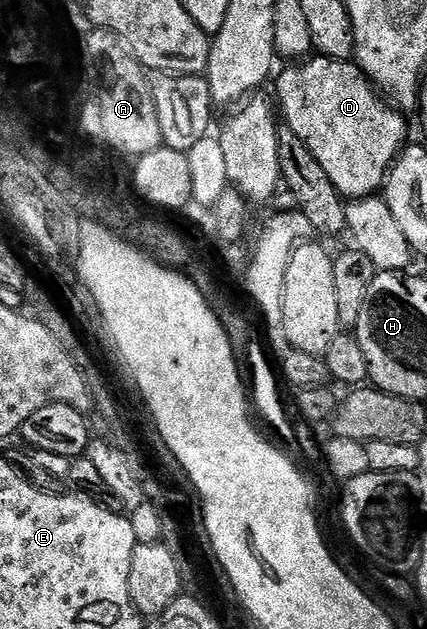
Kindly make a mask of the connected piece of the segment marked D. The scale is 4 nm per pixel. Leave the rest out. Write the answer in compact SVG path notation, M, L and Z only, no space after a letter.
M312 55L299 63L289 65L292 65L289 69L281 71L280 78L279 73L275 78L276 97L280 100L278 113L283 124L290 131L294 131L294 135L298 135L298 139L302 139L306 147L310 147L310 155L318 159L322 171L326 171L330 183L334 183L341 197L363 199L379 194L388 179L388 172L392 170L392 164L404 152L410 141L408 125L404 122L405 114L399 108L391 109L379 97L381 94L374 88L364 70L352 61Z

